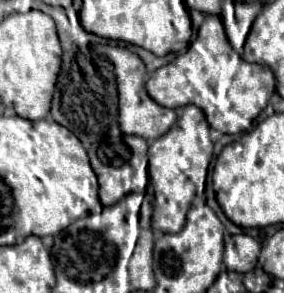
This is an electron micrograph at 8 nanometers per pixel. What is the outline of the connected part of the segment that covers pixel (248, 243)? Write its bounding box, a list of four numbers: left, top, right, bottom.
[223,235,261,273]

